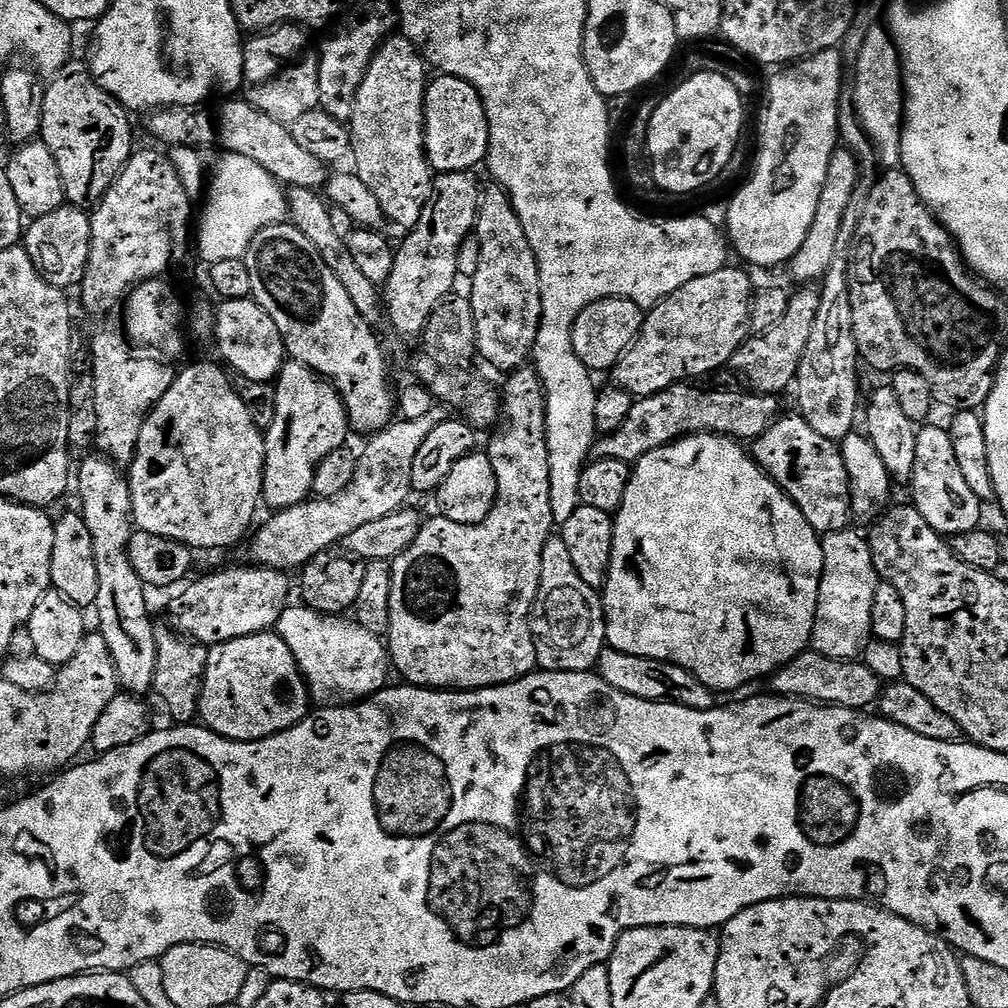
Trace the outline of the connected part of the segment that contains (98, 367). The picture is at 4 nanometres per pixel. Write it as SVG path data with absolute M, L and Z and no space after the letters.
M104 328L101 332L93 334L90 371L92 401L98 410L96 448L113 465L128 466L136 456L138 434L142 434L142 426L146 418L154 410L162 394L170 390L170 386L176 380L177 369L155 360L152 357L155 355L139 356L129 337L123 331L120 332L115 332L112 328Z

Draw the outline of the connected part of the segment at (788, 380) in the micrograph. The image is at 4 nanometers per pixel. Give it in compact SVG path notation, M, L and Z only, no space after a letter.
M804 286L799 291L800 300L789 299L786 318L782 318L778 326L745 340L743 346L732 356L730 368L748 383L745 385L753 392L781 394L788 387L793 387L799 372L799 363L802 362L810 334L813 333L820 302L820 292L815 287Z

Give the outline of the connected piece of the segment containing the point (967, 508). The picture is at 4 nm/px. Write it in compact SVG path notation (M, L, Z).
M936 422L921 427L918 431L918 454L914 457L914 474L910 481L911 503L930 522L933 530L945 538L964 535L981 527L980 508L982 502L970 490L966 477L958 467L958 457L954 445L950 443L947 427L939 428Z

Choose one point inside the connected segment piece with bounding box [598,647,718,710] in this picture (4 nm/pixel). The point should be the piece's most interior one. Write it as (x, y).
(646, 678)

